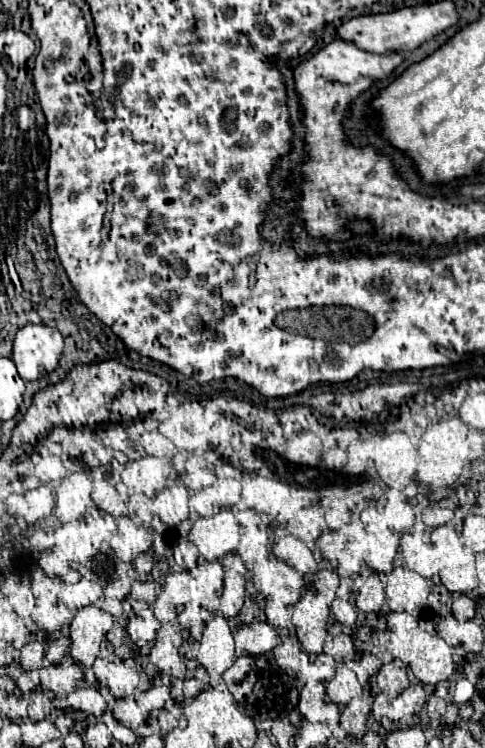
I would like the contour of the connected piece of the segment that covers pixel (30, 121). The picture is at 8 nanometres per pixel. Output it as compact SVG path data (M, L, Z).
M23 105L17 109L17 127L19 129L31 129L35 125L35 113L31 107Z

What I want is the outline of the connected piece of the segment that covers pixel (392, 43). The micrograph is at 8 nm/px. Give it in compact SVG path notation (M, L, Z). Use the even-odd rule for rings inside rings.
M441 1L435 5L419 5L419 7L405 7L399 11L391 13L379 13L379 15L361 15L345 21L339 29L337 35L341 41L353 43L355 47L369 51L369 53L379 53L379 55L391 55L391 53L409 53L417 49L421 43L429 41L433 35L445 31L447 27L455 25L459 19L457 7L451 1Z

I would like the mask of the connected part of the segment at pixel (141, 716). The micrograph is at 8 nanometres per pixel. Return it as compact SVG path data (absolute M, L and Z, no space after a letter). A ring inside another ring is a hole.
M121 699L113 705L113 713L115 713L115 719L121 721L123 725L137 729L141 723L147 721L149 711L145 707L141 707L135 699Z

